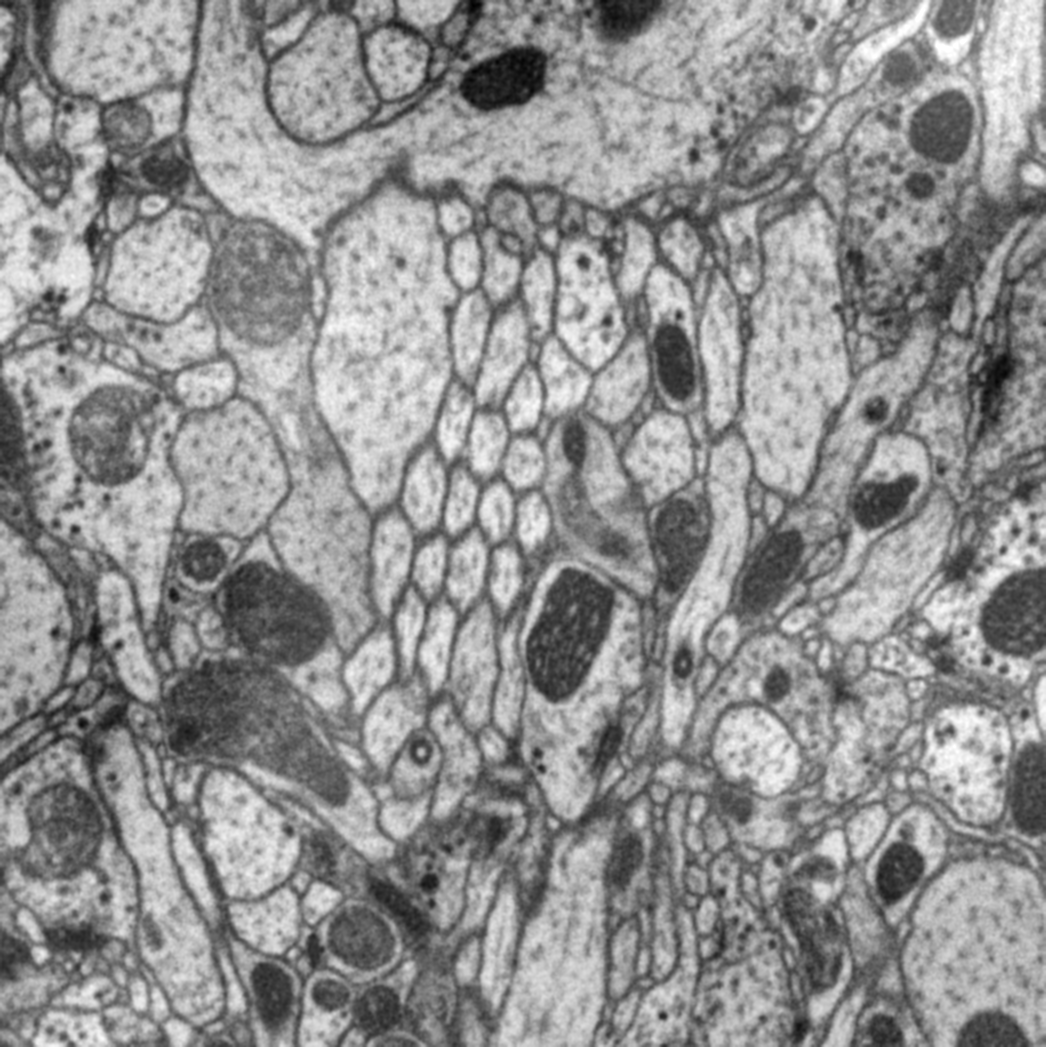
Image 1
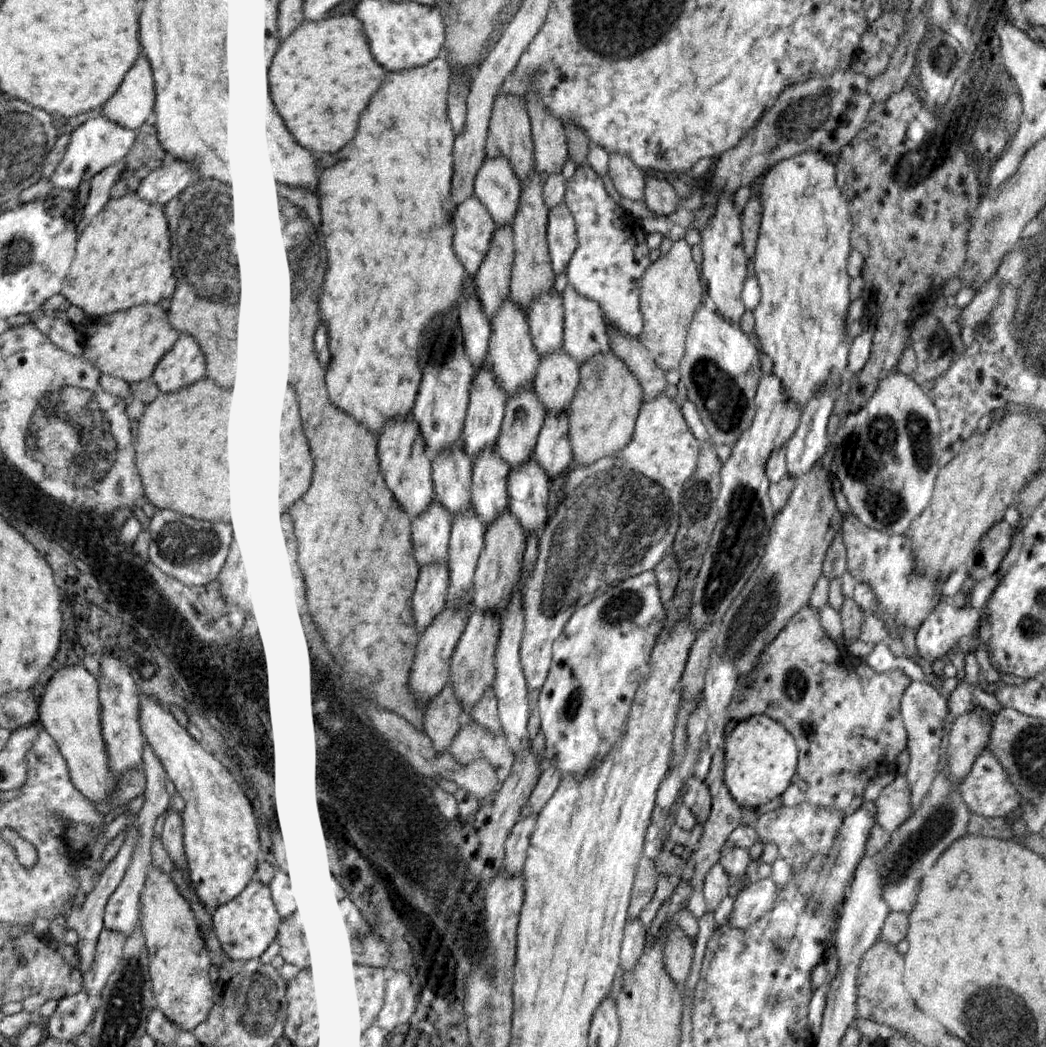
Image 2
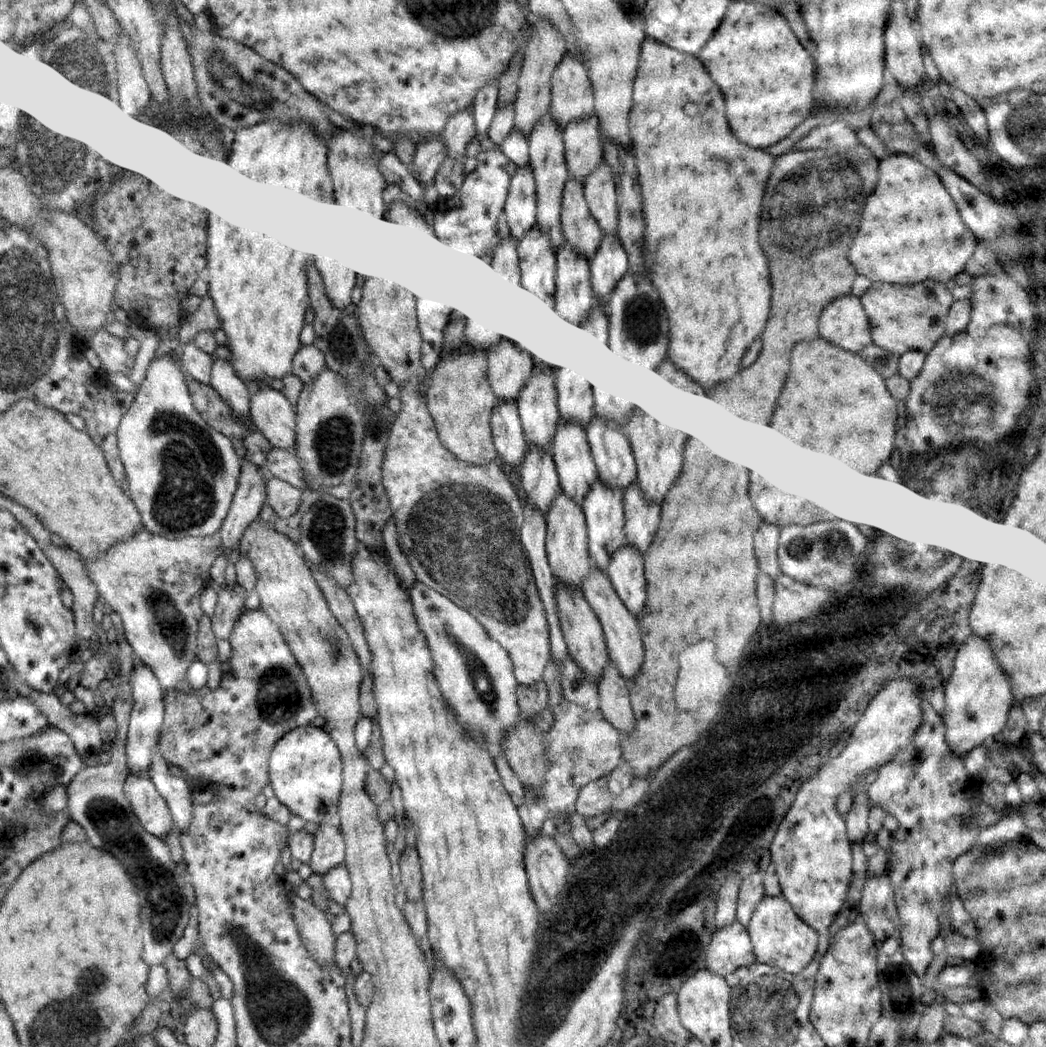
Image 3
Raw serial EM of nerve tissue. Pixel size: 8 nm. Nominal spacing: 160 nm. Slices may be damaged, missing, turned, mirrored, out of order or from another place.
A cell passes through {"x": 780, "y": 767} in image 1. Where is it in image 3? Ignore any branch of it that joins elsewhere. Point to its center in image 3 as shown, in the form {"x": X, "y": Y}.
{"x": 302, "y": 768}

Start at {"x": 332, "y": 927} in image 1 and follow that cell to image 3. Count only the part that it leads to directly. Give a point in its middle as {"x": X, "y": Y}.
{"x": 730, "y": 948}

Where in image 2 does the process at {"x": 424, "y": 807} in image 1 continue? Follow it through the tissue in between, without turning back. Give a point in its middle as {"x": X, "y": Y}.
{"x": 472, "y": 742}

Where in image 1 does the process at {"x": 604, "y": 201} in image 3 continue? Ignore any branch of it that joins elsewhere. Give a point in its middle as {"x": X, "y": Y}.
{"x": 467, "y": 258}

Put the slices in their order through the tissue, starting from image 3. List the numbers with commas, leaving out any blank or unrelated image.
3, 2, 1

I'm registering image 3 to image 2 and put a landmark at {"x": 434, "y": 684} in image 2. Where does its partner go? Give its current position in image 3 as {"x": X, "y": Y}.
{"x": 630, "y": 701}

